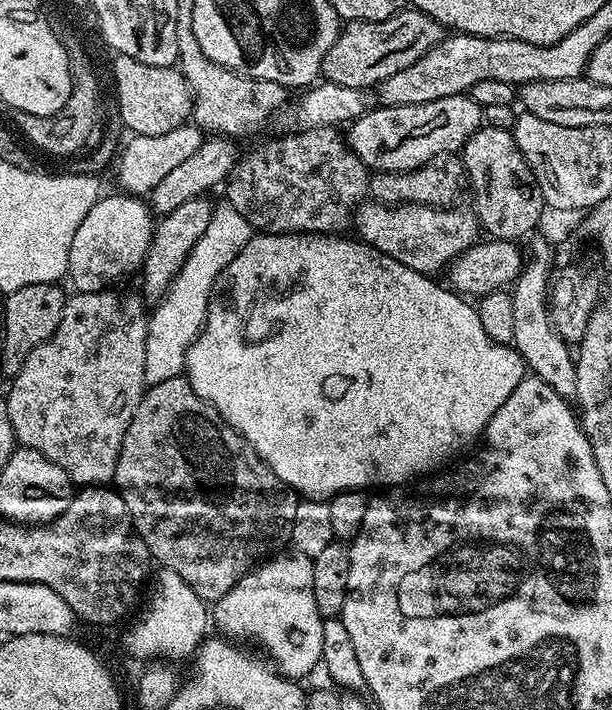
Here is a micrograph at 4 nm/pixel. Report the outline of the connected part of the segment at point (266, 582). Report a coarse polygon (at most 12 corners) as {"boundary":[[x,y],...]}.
{"boundary":[[284,550],[214,604],[280,675],[320,659],[312,557]]}

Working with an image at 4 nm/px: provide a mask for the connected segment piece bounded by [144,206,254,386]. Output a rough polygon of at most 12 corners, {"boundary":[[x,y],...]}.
{"boundary":[[213,211],[151,309],[145,385],[184,372],[220,271],[254,229]]}

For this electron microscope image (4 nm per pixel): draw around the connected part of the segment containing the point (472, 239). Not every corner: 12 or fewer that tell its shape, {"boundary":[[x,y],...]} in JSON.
{"boundary":[[364,202],[355,235],[423,276],[477,243],[475,211]]}

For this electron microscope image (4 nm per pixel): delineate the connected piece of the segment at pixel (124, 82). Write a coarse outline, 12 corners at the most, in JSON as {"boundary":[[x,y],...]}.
{"boundary":[[113,55],[120,120],[137,136],[191,117],[179,67]]}

